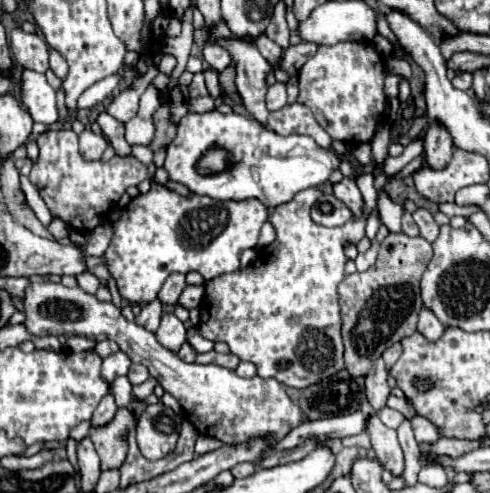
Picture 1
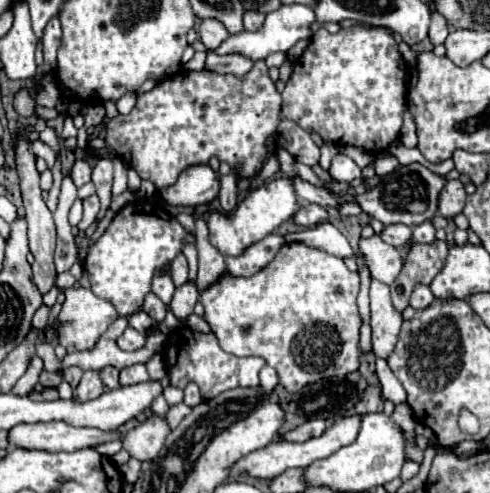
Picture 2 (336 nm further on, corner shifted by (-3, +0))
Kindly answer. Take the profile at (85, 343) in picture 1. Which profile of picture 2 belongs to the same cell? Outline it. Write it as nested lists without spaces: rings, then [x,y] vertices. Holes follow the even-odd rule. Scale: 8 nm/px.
[[[118,318],[98,340],[98,344],[90,350],[90,352],[72,352],[68,354],[66,360],[62,360],[62,366],[82,366],[84,370],[98,370],[104,366],[116,366],[118,370],[128,368],[132,364],[145,364],[150,360],[152,355],[162,349],[166,344],[167,336],[160,332],[154,333],[147,338],[145,346],[137,350],[137,352],[124,352],[120,348],[116,348],[116,338],[126,330],[128,320],[126,318]]]

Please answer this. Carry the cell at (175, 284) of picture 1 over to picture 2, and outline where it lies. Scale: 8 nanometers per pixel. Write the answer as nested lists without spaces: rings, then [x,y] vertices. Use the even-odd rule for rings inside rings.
[[[182,252],[172,260],[170,272],[172,272],[172,280],[176,286],[182,286],[188,280],[188,262],[186,262],[186,256]]]

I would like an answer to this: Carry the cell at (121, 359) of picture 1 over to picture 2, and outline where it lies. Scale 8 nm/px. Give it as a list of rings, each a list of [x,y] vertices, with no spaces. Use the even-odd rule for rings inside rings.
[[[88,370],[88,372],[84,372],[80,384],[74,390],[74,400],[88,402],[88,400],[98,398],[102,392],[104,392],[104,384],[102,384],[98,372],[96,370]]]

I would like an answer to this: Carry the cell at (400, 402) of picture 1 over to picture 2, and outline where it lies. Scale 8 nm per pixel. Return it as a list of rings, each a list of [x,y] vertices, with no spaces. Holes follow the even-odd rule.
[[[376,358],[376,374],[380,378],[384,398],[392,400],[394,404],[404,404],[406,402],[406,392],[404,392],[402,384],[396,380],[396,376],[392,374],[392,370],[388,368],[384,358]]]

